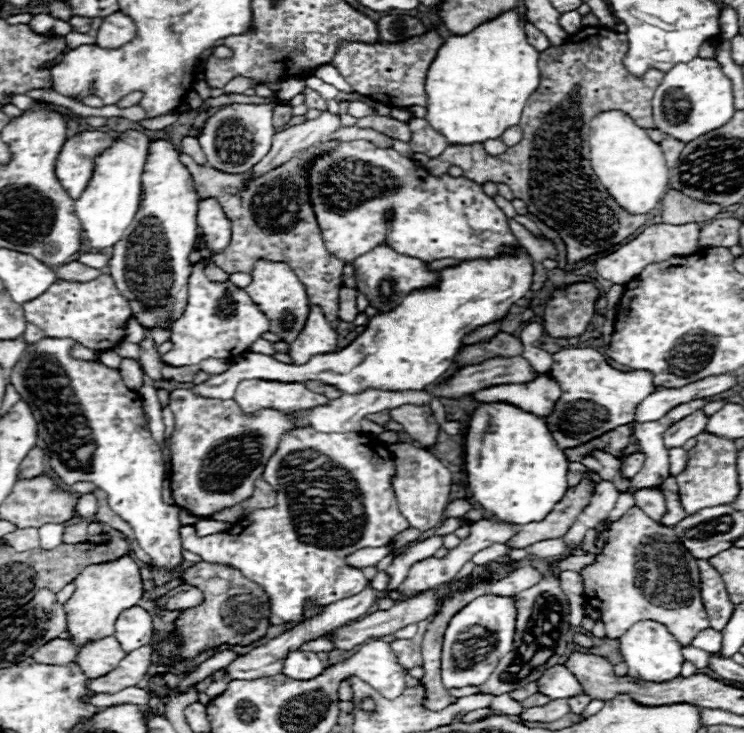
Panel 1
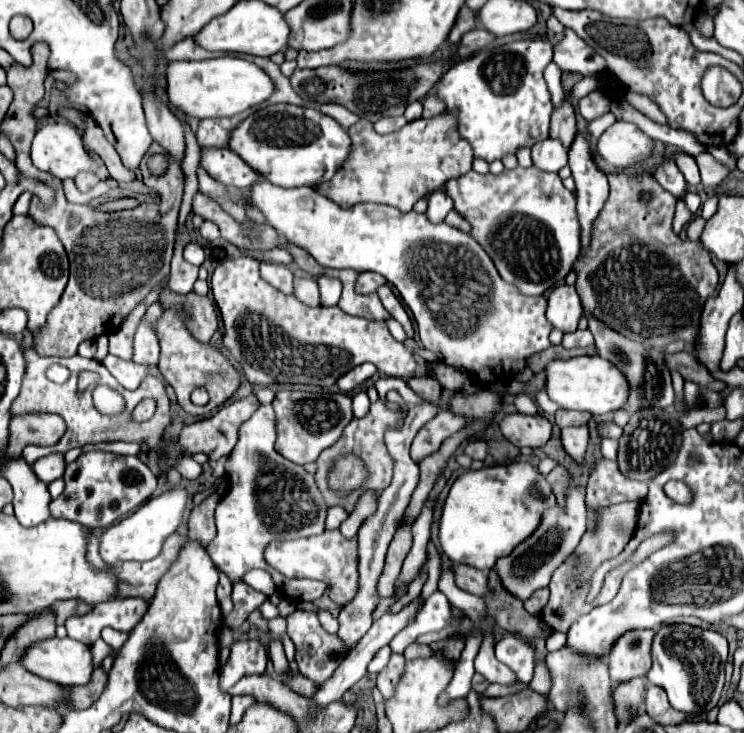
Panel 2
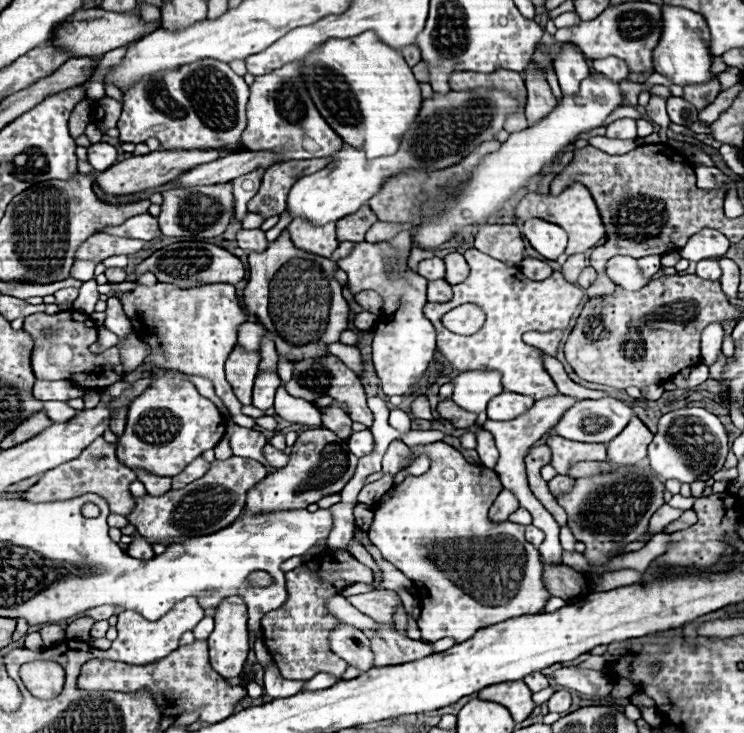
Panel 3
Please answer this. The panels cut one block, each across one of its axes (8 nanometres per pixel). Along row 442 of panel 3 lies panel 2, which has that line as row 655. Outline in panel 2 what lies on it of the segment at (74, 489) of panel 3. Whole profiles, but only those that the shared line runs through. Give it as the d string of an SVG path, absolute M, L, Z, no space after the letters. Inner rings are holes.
M99 638L90 646L90 652L92 652L92 662L94 662L94 668L98 668L102 664L102 660L110 654L116 654L114 648L110 648L102 638Z

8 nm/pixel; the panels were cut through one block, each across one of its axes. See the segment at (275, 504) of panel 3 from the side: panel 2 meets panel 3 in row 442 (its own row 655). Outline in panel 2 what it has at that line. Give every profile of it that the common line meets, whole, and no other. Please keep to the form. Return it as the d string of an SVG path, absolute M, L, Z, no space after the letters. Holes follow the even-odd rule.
M296 610L290 616L286 616L286 632L296 646L296 664L300 674L316 684L324 684L326 680L330 680L330 676L346 656L346 646L340 644L338 634L324 632L324 628L318 622L318 616L314 612L304 610Z

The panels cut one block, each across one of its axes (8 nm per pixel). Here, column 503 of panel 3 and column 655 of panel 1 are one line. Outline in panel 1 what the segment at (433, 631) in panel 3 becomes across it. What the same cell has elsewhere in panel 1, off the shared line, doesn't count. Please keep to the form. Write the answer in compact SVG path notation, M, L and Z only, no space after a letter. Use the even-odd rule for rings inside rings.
M640 508L628 510L618 522L612 524L604 550L596 554L596 560L590 566L580 570L586 602L602 614L602 622L604 622L608 638L620 638L636 622L654 620L654 622L664 624L668 632L676 636L680 646L688 646L700 630L710 628L710 620L700 598L700 572L696 566L696 558L692 554L674 554L672 556L674 562L668 562L668 564L676 564L676 566L636 566L638 546L642 544L642 538L646 536L674 536L674 534L672 534L672 528L654 522Z

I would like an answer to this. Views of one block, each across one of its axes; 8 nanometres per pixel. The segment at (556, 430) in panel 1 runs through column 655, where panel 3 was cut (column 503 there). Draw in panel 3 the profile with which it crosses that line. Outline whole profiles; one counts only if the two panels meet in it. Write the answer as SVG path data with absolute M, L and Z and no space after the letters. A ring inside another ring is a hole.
M470 370L454 380L452 400L470 412L484 412L488 402L502 394L502 374L498 370Z

